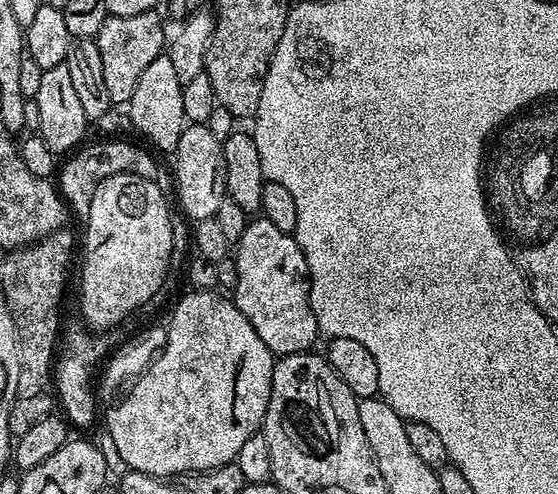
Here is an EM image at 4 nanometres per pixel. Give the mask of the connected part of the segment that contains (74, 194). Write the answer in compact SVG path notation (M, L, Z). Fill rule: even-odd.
M102 140L99 144L87 143L79 147L69 157L70 160L61 165L56 176L56 184L60 189L60 195L78 218L85 218L92 206L92 194L96 194L96 186L104 182L104 178L112 178L112 174L140 174L140 178L161 181L162 168L158 165L159 157L149 147L141 143L133 144L130 140Z

